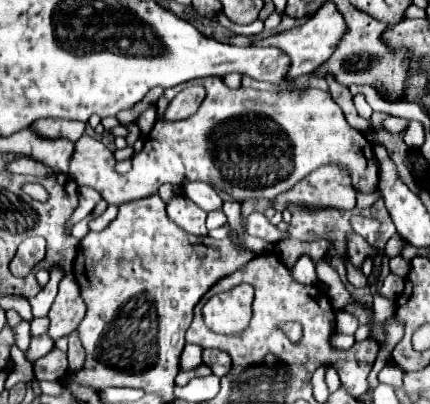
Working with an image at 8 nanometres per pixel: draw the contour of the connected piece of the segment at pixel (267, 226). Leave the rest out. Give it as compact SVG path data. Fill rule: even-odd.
M253 212L248 215L248 233L254 237L260 237L268 243L278 243L288 237L288 233L278 231L276 226L270 224L269 220L263 214Z

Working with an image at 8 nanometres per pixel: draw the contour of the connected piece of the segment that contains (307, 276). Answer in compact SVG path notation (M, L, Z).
M302 255L296 265L292 267L292 275L296 281L300 283L318 283L318 275L316 275L316 265L308 255Z

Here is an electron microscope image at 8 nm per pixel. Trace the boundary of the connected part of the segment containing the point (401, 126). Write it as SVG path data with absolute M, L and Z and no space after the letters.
M386 117L382 121L382 129L388 131L388 133L400 133L408 127L408 121L406 119L400 119L400 117Z

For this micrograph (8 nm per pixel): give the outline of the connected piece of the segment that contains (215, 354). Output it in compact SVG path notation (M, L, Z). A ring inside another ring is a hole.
M204 349L204 363L212 369L214 375L222 377L230 371L230 355L216 349Z

